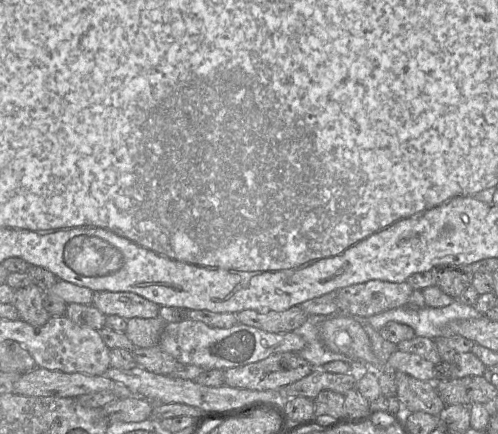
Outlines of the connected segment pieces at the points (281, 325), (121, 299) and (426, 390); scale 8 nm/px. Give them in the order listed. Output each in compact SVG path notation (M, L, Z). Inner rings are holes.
M296 305L282 312L260 313L255 310L243 310L236 313L236 317L237 322L241 324L270 333L284 333L299 328L308 315L299 305Z
M97 292L92 299L103 315L117 315L126 321L131 318L158 317L159 306L132 292Z
M396 372L395 382L396 397L402 407L402 418L405 413L413 412L425 412L439 416L445 407L435 390L434 383L421 381L400 372Z

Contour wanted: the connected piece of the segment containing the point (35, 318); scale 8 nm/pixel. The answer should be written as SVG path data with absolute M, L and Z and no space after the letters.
M31 283L29 286L15 291L12 305L18 312L20 320L33 327L41 327L50 319L43 307L45 291Z

